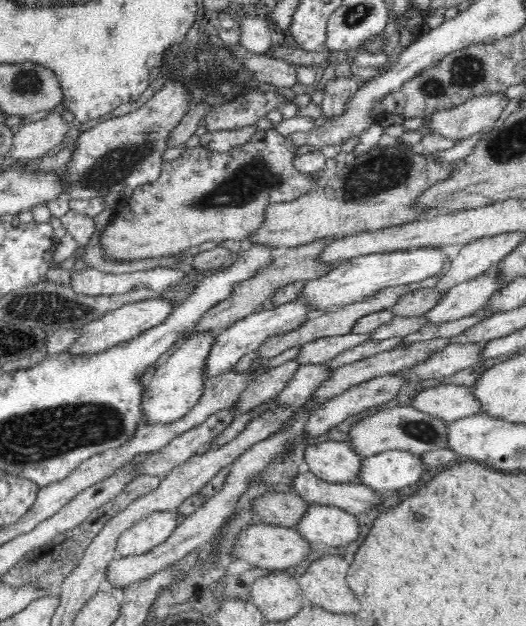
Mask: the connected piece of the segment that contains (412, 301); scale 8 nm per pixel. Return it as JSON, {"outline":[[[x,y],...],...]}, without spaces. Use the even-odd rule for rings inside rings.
{"outline":[[[435,286],[416,289],[403,295],[391,310],[394,310],[394,317],[413,318],[425,315],[435,307],[440,297],[441,293],[435,291]]]}

